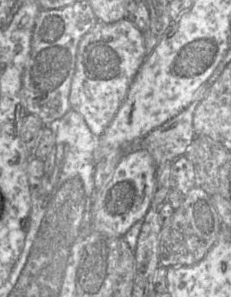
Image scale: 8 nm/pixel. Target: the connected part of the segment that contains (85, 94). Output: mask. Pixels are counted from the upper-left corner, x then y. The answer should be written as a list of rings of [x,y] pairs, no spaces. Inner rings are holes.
[[[126,18],[110,24],[97,21],[81,39],[69,102],[71,110],[84,118],[96,138],[114,119],[147,56],[143,32]]]

